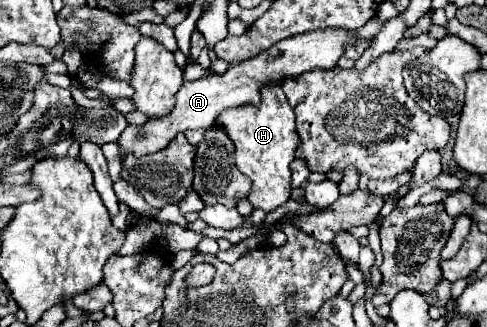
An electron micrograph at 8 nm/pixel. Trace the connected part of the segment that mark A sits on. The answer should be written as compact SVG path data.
M378 16L368 20L368 24L364 24L362 28L324 28L324 30L312 30L312 32L304 32L286 40L280 40L278 44L270 46L268 50L264 50L262 54L258 54L256 58L238 62L236 66L230 66L224 74L210 74L206 78L200 80L192 80L192 82L184 82L182 88L176 92L176 106L168 116L162 118L152 118L148 120L142 128L140 126L128 126L120 138L118 138L118 146L120 146L120 156L124 158L126 154L134 154L134 156L144 156L144 154L154 154L162 148L166 148L170 144L170 140L186 130L196 130L196 128L208 128L212 124L212 120L216 120L216 116L220 112L224 112L226 108L232 106L244 106L244 104L260 104L260 92L264 86L268 84L282 84L284 78L288 80L288 76L300 76L304 72L310 70L332 70L340 56L344 54L346 46L354 44L356 40L372 40L378 36L380 28L384 28L386 20L380 20Z

